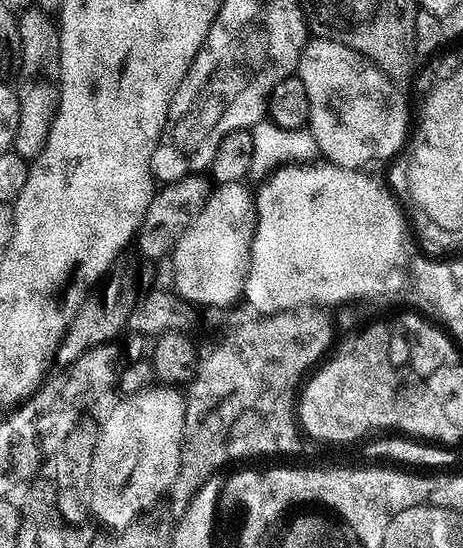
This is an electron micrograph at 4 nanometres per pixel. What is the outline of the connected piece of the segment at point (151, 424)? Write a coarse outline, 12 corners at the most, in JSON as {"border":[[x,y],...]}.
{"border":[[184,395],[121,398],[99,424],[88,505],[126,528],[176,472]]}

